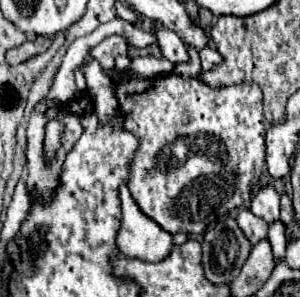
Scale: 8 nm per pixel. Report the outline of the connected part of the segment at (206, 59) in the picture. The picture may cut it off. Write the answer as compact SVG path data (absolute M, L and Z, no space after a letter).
M213 46L201 50L199 56L201 56L201 66L203 66L203 70L213 70L213 68L217 68L217 64L221 64L221 60L223 60L223 56L217 54L217 50L215 50Z

